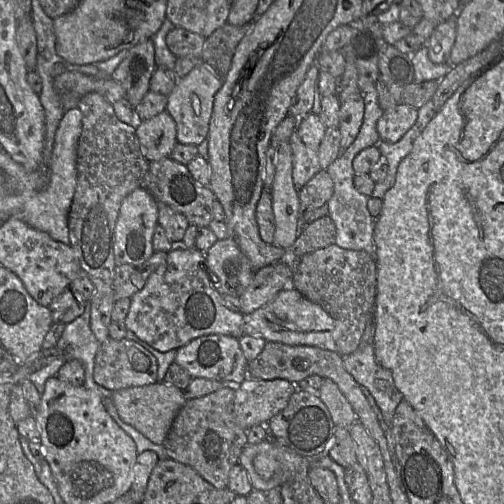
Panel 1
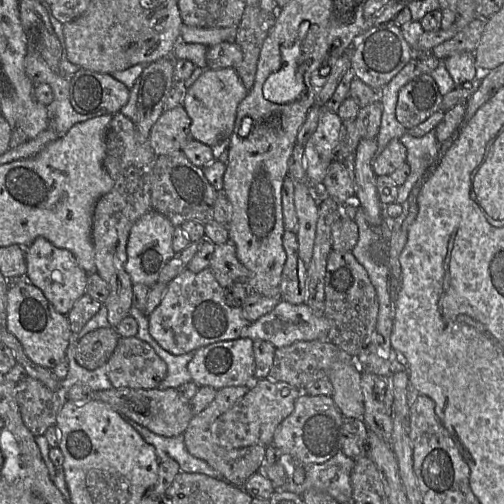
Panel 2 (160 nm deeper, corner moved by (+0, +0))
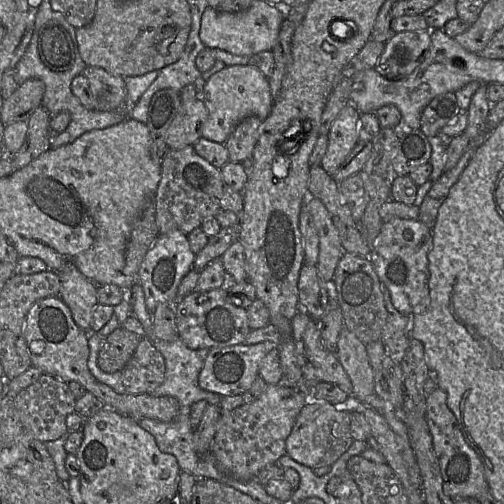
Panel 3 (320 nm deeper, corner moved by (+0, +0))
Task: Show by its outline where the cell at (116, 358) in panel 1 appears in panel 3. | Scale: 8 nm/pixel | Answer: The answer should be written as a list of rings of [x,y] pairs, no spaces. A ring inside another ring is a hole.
[[[143,337],[122,370],[122,382],[126,393],[151,393],[164,382],[165,373],[163,355],[150,340]]]

